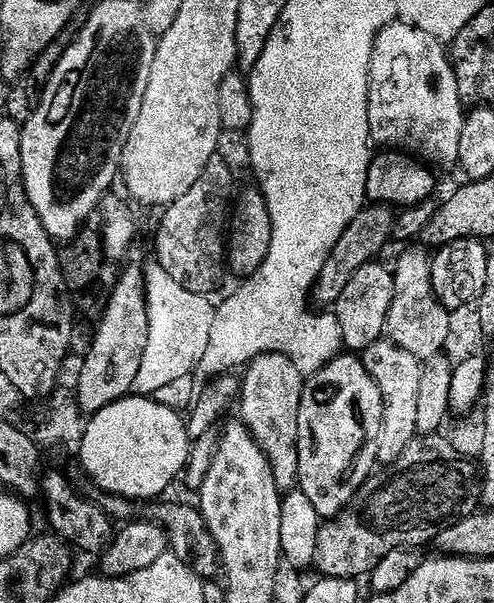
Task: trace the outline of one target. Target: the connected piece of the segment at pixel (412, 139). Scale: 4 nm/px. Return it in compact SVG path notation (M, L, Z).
M403 21L387 25L376 36L368 76L368 122L373 142L415 155L433 166L455 166L465 116L466 105L458 91L449 50L416 25Z

